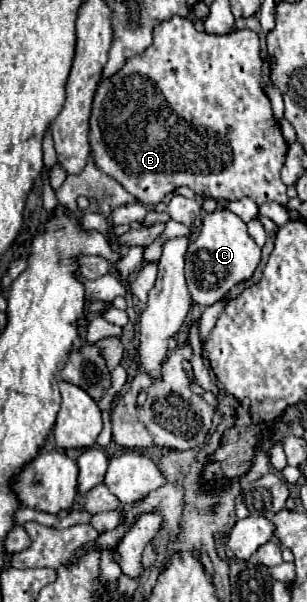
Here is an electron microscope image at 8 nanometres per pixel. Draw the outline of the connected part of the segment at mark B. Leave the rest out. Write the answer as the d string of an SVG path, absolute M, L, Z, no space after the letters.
M174 16L170 20L162 20L154 26L152 30L152 46L146 48L146 52L132 56L126 60L126 64L110 78L104 78L100 82L100 88L96 90L94 96L94 106L92 106L92 116L90 116L90 148L92 148L92 158L96 168L100 168L104 174L114 178L118 184L122 184L132 196L136 196L142 204L158 204L164 200L168 192L172 192L176 186L188 186L200 196L212 196L216 200L240 200L244 196L252 198L256 204L274 200L278 204L286 204L286 186L280 180L280 168L286 158L286 142L282 138L280 126L272 114L270 100L266 98L262 90L262 78L260 78L260 68L262 68L262 58L260 58L260 46L258 46L258 34L252 30L234 30L228 34L206 34L198 32L188 18Z

